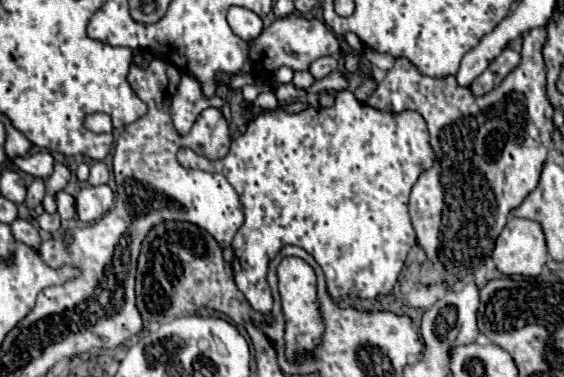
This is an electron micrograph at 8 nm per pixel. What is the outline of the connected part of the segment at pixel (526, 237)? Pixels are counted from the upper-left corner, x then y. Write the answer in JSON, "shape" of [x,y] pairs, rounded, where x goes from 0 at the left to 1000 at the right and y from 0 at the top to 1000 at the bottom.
{"shape":[[[904,576],[879,634],[872,687],[890,729],[954,735],[972,687],[961,602],[940,581]]]}

